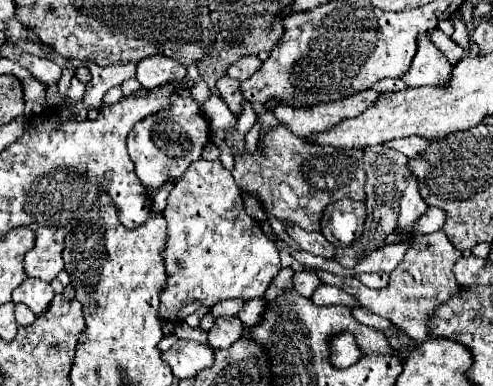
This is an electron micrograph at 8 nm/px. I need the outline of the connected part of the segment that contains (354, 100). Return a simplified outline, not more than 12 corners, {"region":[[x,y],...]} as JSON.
{"region":[[376,91],[314,107],[278,105],[274,117],[308,137],[362,113]]}

